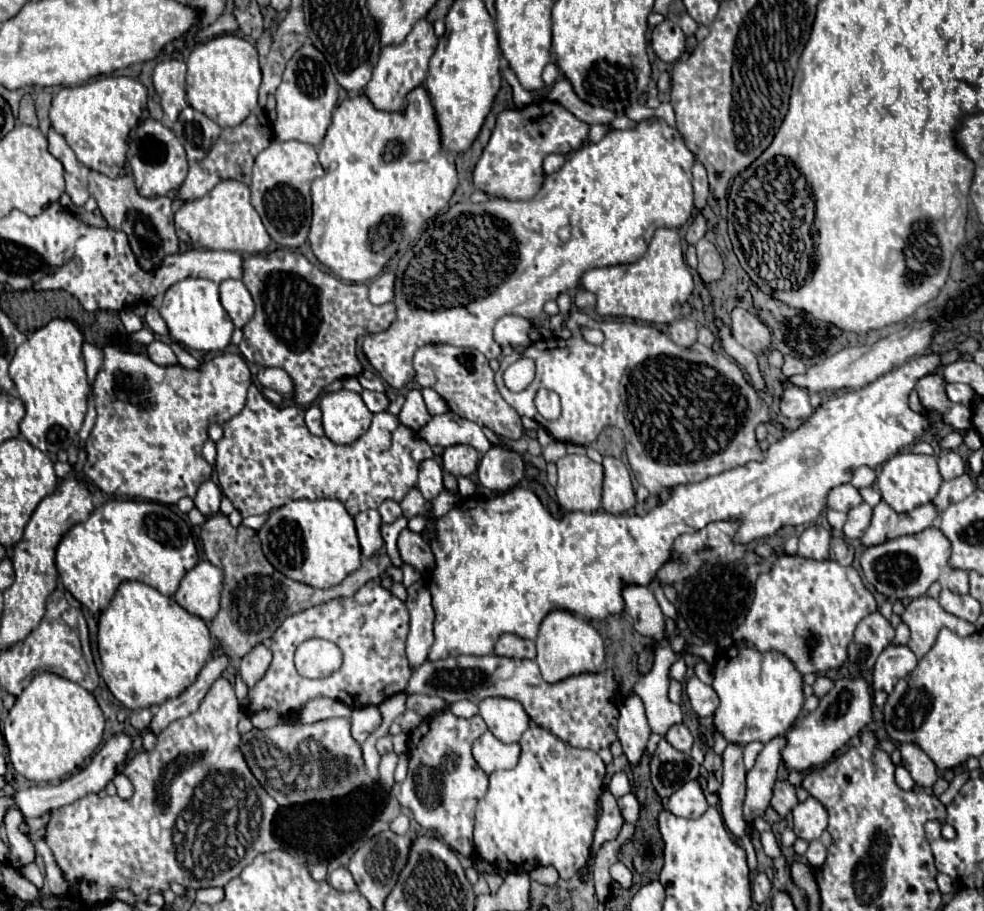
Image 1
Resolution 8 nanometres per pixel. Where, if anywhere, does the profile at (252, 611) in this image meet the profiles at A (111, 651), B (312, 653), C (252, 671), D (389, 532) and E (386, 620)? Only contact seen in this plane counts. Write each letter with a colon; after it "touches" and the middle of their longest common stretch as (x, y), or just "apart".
A: touches (209, 631)
B: apart
C: touches (252, 648)
D: touches (388, 556)
E: touches (320, 604)

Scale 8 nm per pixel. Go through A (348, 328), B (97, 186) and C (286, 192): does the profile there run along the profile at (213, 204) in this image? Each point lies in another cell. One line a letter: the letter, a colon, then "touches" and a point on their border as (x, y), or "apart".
A: touches (258, 253)
B: touches (174, 228)
C: touches (259, 216)

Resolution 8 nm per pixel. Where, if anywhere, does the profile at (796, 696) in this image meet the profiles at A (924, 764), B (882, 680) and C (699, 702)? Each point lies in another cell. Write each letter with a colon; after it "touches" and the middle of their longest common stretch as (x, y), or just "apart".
A: apart
B: apart
C: touches (718, 698)

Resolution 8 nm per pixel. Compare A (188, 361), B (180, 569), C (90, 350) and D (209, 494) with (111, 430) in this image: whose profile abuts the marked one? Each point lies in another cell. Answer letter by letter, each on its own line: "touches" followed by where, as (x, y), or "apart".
A: touches (189, 368)
B: touches (141, 499)
C: touches (99, 368)
D: touches (200, 485)

